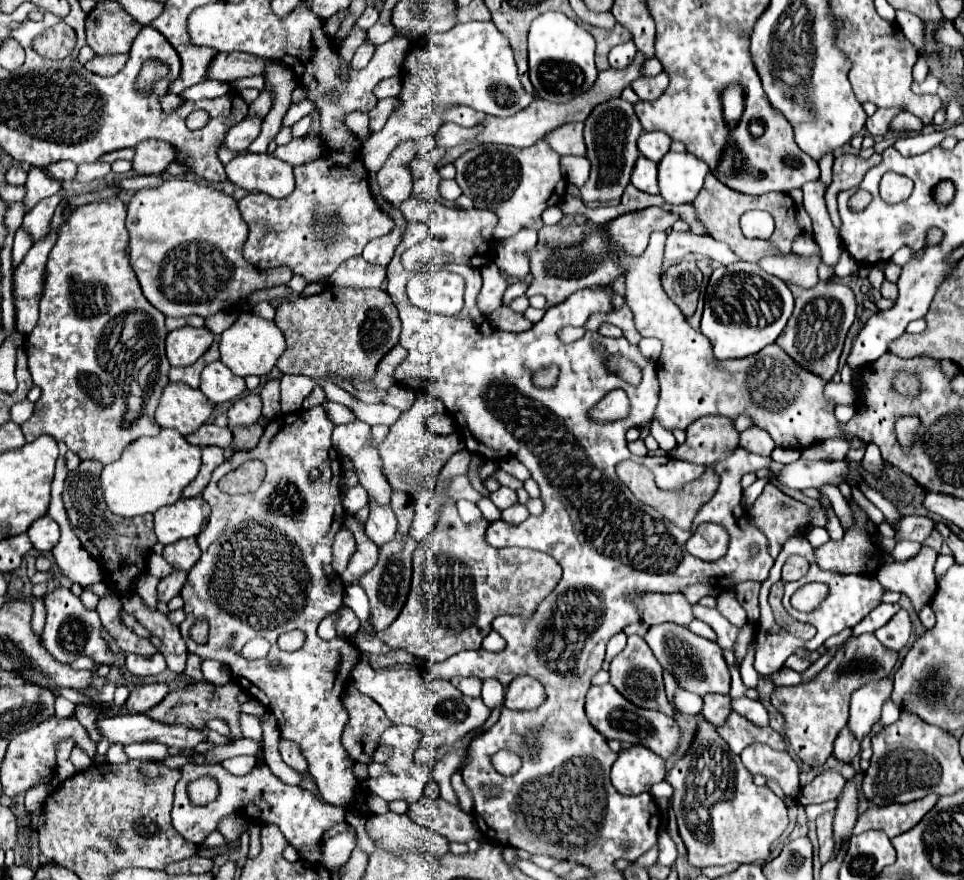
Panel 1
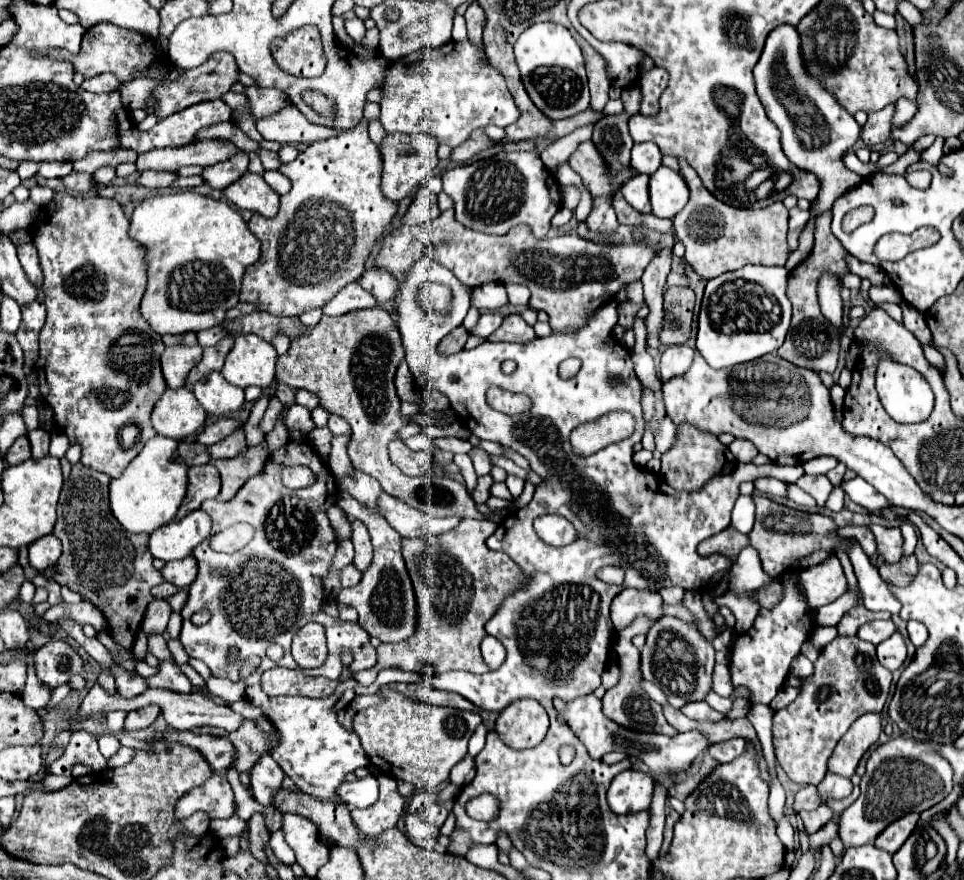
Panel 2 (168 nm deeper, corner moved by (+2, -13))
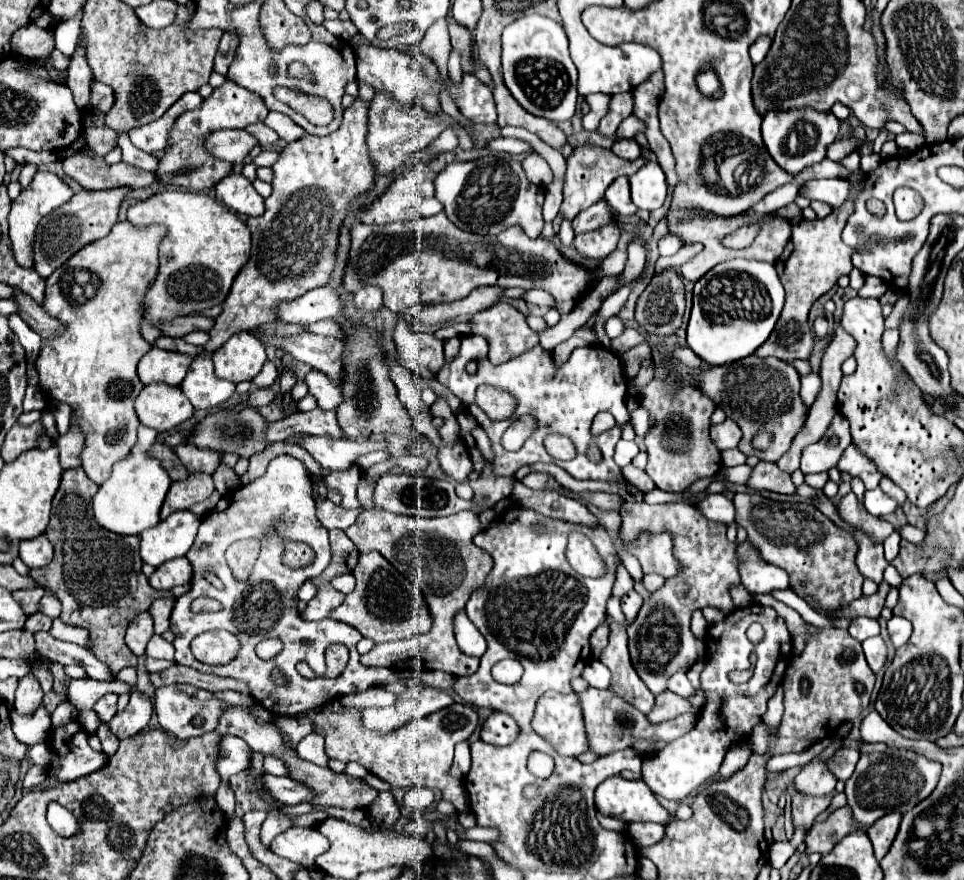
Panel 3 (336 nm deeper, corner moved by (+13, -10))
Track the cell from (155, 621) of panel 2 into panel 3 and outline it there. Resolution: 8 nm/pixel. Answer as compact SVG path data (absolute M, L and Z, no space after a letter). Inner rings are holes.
M142 612L142 614L138 614L138 618L134 622L130 622L130 626L126 630L126 644L140 658L140 656L144 656L146 644L152 636L154 636L152 616L148 612Z

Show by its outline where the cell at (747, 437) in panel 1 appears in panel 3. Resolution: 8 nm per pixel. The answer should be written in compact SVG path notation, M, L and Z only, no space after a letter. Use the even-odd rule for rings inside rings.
M726 418L722 424L712 424L710 426L710 438L714 440L714 444L720 450L728 450L728 448L738 446L738 442L742 438L742 432L740 432L738 424L734 424L734 420Z

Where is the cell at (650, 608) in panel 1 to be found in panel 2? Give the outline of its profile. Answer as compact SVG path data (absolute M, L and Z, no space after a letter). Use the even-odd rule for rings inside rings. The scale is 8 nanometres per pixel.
M623 589L611 603L611 621L617 631L629 627L637 617L647 617L651 623L663 617L663 599L659 593Z

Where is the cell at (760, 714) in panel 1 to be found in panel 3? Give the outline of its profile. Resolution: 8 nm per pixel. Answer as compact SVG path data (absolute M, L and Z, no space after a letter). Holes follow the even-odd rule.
M676 672L674 676L670 676L670 680L668 680L668 690L674 692L674 694L680 694L680 696L692 696L692 694L694 694L694 688L692 688L692 684L688 682L686 672Z

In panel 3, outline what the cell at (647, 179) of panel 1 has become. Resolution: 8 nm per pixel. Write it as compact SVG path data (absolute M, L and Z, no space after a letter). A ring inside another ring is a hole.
M620 176L618 180L614 180L614 184L610 184L610 188L606 190L604 200L620 214L620 216L630 216L634 214L638 208L634 208L632 200L630 200L630 184L626 176Z

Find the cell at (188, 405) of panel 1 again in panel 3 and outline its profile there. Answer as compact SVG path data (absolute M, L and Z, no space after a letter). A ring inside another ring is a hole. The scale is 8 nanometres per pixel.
M150 384L136 398L136 414L142 424L156 432L166 432L192 416L192 404L178 386Z

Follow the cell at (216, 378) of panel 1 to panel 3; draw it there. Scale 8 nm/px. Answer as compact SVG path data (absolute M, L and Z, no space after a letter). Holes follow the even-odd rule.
M196 356L192 360L188 374L180 386L184 396L192 402L196 410L220 406L234 394L234 388L236 388L236 384L216 378L212 360L208 356Z

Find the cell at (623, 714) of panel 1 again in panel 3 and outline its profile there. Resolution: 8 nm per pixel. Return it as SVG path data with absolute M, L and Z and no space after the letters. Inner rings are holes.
M546 692L544 696L540 696L540 700L536 702L532 728L538 732L538 736L542 736L544 740L550 740L552 748L562 756L580 756L582 752L588 750L582 708L580 708L574 692L566 694L566 696L558 694L558 692Z

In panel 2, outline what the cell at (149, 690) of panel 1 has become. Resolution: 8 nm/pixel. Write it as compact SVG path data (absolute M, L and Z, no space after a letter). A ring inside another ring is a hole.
M149 705L149 707L137 709L137 711L129 711L127 719L125 719L125 729L145 729L145 727L149 727L157 719L159 711L161 709L157 705Z

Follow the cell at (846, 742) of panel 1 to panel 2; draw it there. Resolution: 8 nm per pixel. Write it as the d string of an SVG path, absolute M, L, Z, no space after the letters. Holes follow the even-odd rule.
M827 773L825 779L817 785L819 793L823 795L821 799L827 799L827 797L835 797L835 799L841 799L841 797L847 797L853 789L851 781L845 779L845 777L839 777L839 775L833 775L833 773Z

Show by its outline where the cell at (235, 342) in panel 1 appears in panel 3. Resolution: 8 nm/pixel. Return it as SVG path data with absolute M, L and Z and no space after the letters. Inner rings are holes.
M250 332L234 334L226 344L222 344L222 348L212 354L216 376L234 384L252 380L262 370L264 360L264 344Z

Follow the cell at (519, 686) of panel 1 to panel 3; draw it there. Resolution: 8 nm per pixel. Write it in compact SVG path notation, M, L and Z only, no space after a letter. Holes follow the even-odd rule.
M504 712L490 714L480 730L480 740L486 744L496 744L496 746L512 744L516 736L518 736L518 724L514 722L512 716Z

